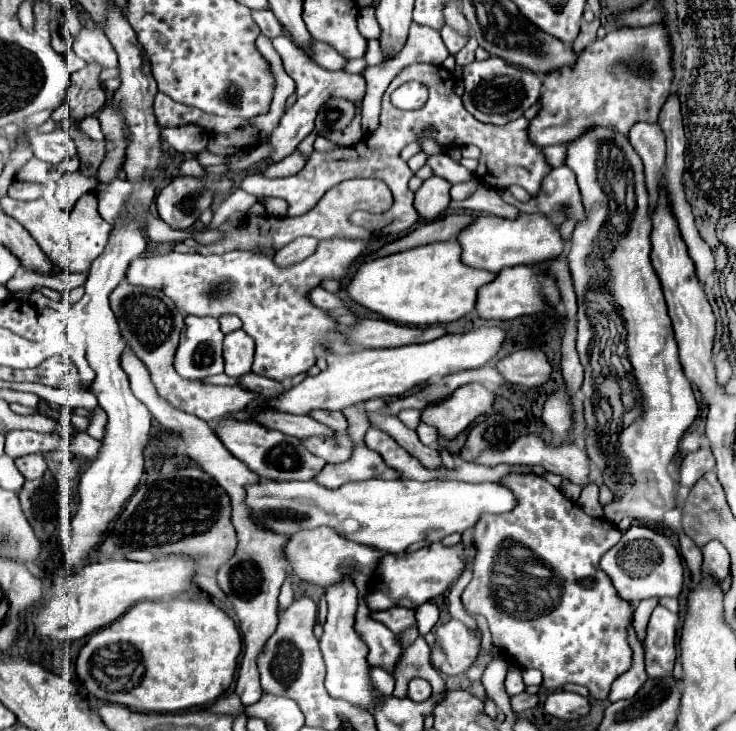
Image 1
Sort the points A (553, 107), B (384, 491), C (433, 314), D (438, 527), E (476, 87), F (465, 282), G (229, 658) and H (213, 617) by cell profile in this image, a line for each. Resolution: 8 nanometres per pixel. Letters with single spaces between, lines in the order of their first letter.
A
B D
C F
E
G H

